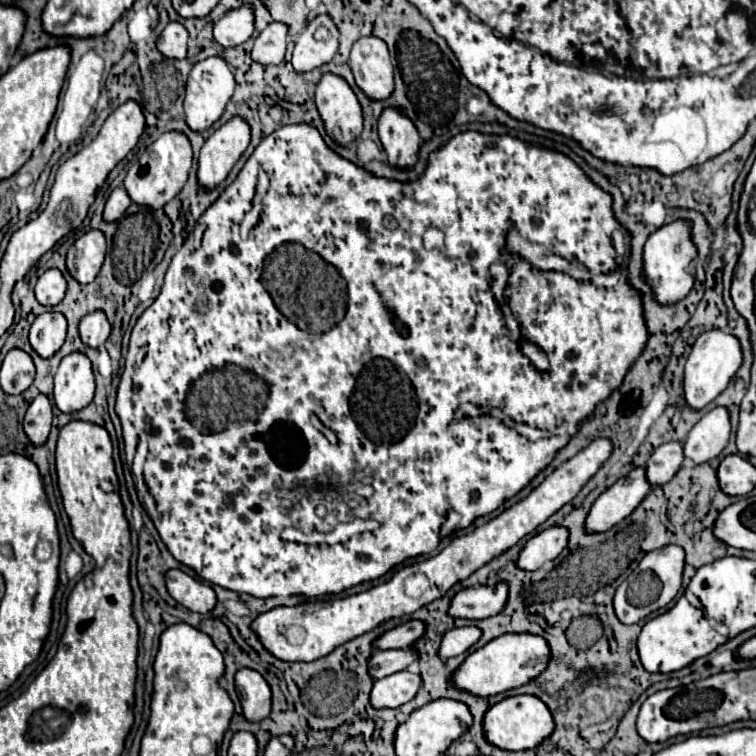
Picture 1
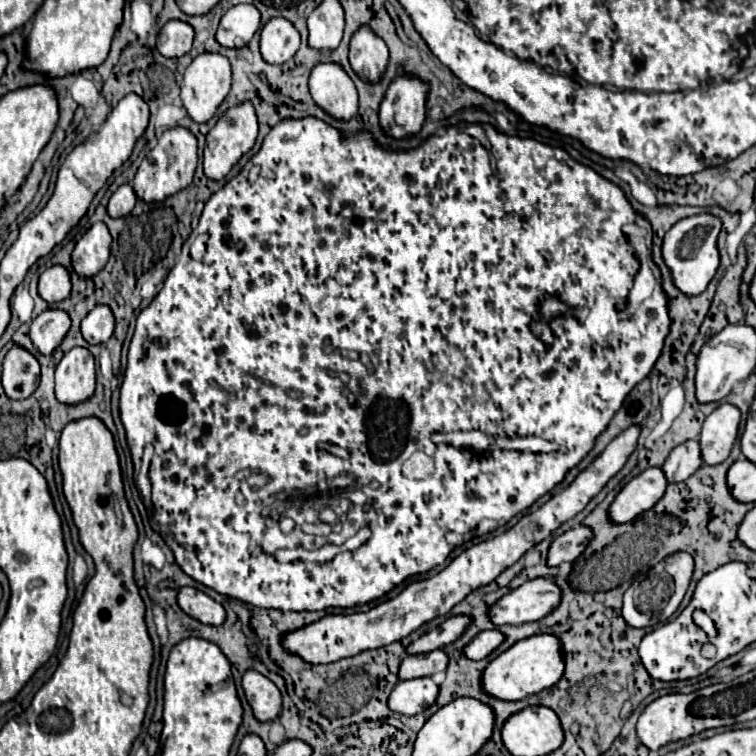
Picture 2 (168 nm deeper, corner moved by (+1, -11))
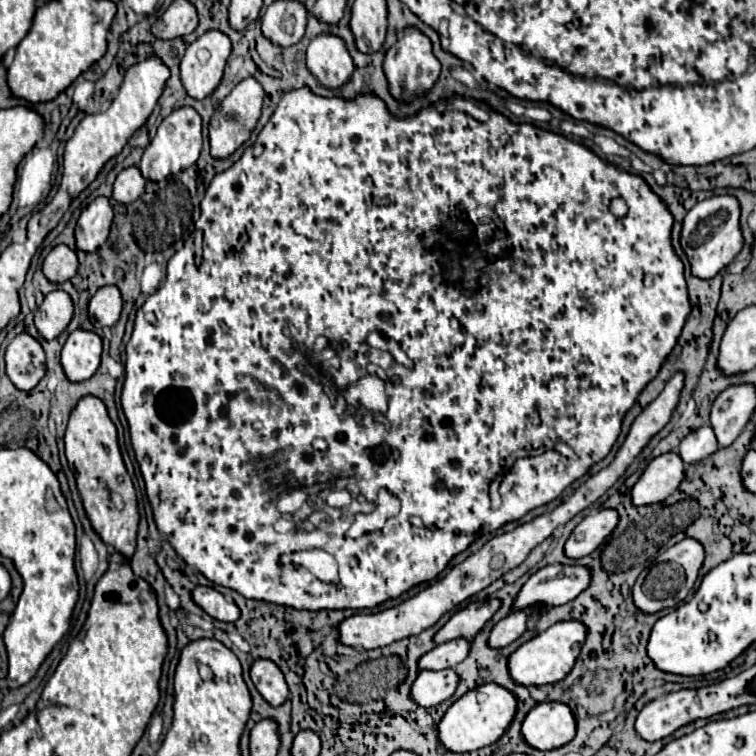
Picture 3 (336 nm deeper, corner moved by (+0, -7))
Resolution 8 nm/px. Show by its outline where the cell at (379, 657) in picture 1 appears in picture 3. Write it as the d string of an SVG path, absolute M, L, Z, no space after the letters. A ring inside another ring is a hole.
M457 638L449 640L445 644L435 646L427 654L423 654L417 662L419 670L445 670L445 668L455 668L455 664L463 662L469 652L469 640Z

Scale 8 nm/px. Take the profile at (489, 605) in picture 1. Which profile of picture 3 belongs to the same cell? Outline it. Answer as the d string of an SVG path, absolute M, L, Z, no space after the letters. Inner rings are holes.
M553 564L537 570L523 584L513 600L513 612L525 608L553 608L567 604L589 586L589 570L585 566Z

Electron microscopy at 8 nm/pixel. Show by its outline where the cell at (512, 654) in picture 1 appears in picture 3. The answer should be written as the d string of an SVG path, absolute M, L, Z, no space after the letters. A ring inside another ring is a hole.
M569 620L569 622L557 622L551 628L547 628L545 632L533 636L531 640L527 640L525 644L521 644L509 658L507 658L507 670L509 676L515 684L521 684L525 688L531 686L543 686L543 684L551 684L551 682L559 682L563 680L581 650L581 644L585 640L585 626L579 624L577 620Z

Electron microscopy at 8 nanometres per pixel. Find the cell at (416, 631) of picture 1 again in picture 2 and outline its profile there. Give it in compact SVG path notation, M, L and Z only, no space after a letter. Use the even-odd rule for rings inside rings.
M452 616L446 622L442 622L438 628L426 632L424 636L420 636L418 640L414 640L408 646L408 654L424 654L424 652L432 652L438 648L444 648L448 644L452 644L454 640L458 640L458 636L462 636L462 632L466 632L466 628L470 626L470 616Z

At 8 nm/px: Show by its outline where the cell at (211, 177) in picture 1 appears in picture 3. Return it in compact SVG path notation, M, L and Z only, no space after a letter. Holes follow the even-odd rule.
M245 78L241 80L231 94L219 104L215 114L211 116L209 122L209 144L211 144L211 156L213 158L227 158L231 156L241 144L245 144L261 116L261 106L263 106L263 88L255 78Z

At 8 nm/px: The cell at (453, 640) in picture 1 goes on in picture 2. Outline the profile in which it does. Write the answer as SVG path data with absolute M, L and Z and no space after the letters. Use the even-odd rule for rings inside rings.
M498 628L484 630L472 638L472 642L464 648L464 654L472 660L482 660L482 658L490 656L502 642L504 642L504 634Z

